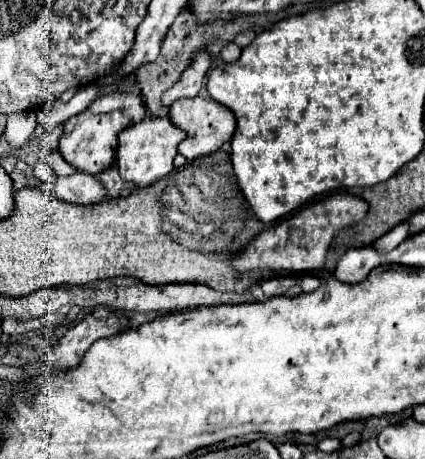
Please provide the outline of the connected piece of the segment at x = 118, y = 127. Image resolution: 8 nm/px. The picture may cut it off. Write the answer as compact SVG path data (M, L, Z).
M125 92L105 94L105 96L97 98L87 110L83 110L77 116L71 116L65 122L65 130L59 140L59 152L65 158L65 162L71 164L73 168L77 168L85 174L97 176L99 172L111 168L111 164L115 160L115 152L117 152L119 132L135 122L141 122L145 116L147 116L147 110L145 110L141 96L125 94Z

